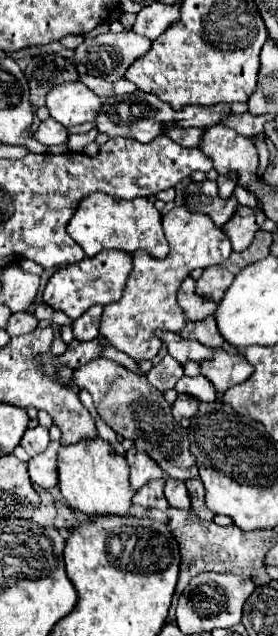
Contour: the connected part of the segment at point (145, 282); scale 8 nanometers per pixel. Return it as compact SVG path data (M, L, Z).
M174 206L170 212L166 212L162 216L162 228L170 244L170 254L164 260L154 260L142 250L134 252L134 268L128 276L124 294L118 302L104 306L100 322L100 336L106 338L114 348L126 352L136 362L152 360L158 354L162 348L162 340L156 334L158 330L180 332L184 328L186 314L176 300L176 292L182 280L196 268L222 264L232 252L230 238L210 220L210 216L188 212L184 206Z

